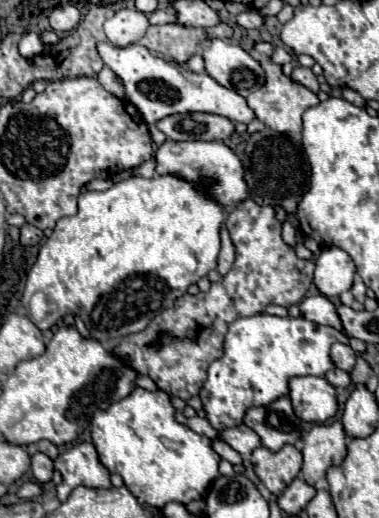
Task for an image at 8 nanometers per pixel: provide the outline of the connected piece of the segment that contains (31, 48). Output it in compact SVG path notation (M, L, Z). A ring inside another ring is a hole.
M26 32L24 38L20 40L20 54L26 56L26 58L32 58L36 54L40 54L44 48L40 36L36 32Z

